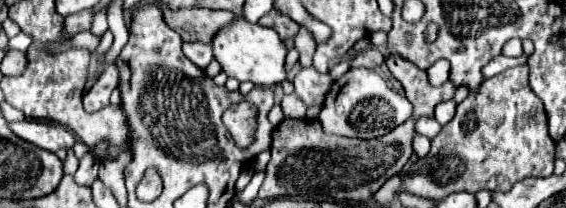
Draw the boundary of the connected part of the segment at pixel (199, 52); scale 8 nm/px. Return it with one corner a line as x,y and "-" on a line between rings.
184,43
184,53
200,69
206,69
208,63
212,61
212,57
214,57
212,47
204,45
204,43

